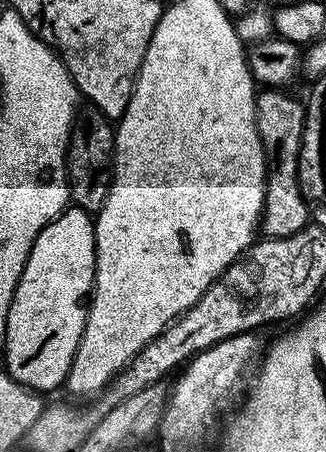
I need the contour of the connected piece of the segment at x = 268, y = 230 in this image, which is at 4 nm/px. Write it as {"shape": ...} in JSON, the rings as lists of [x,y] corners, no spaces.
{"shape":[[[264,88],[256,96],[256,127],[264,145],[268,164],[268,193],[264,195],[262,234],[265,238],[294,236],[309,225],[310,211],[304,193],[300,190],[300,149],[304,139],[303,101],[291,98],[280,88]]]}

